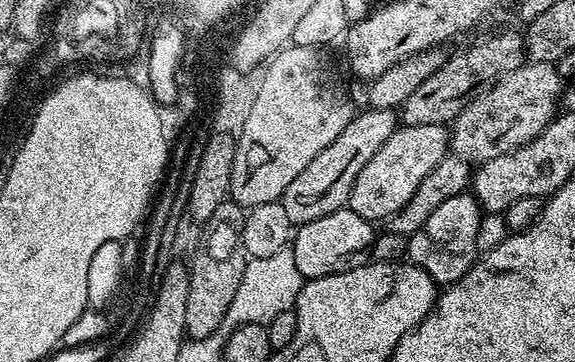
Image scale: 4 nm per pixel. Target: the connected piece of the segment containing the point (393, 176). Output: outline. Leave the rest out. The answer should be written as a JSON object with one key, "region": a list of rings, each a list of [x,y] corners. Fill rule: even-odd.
{"region":[[[402,124],[395,128],[388,142],[384,142],[384,146],[380,146],[380,150],[372,154],[364,170],[356,174],[356,182],[352,182],[348,207],[365,220],[389,221],[390,216],[396,214],[396,210],[400,210],[400,206],[404,206],[404,202],[408,202],[412,194],[416,194],[416,186],[420,186],[422,179],[435,168],[436,162],[440,162],[447,156],[449,148],[450,132],[447,125],[408,126]]]}

